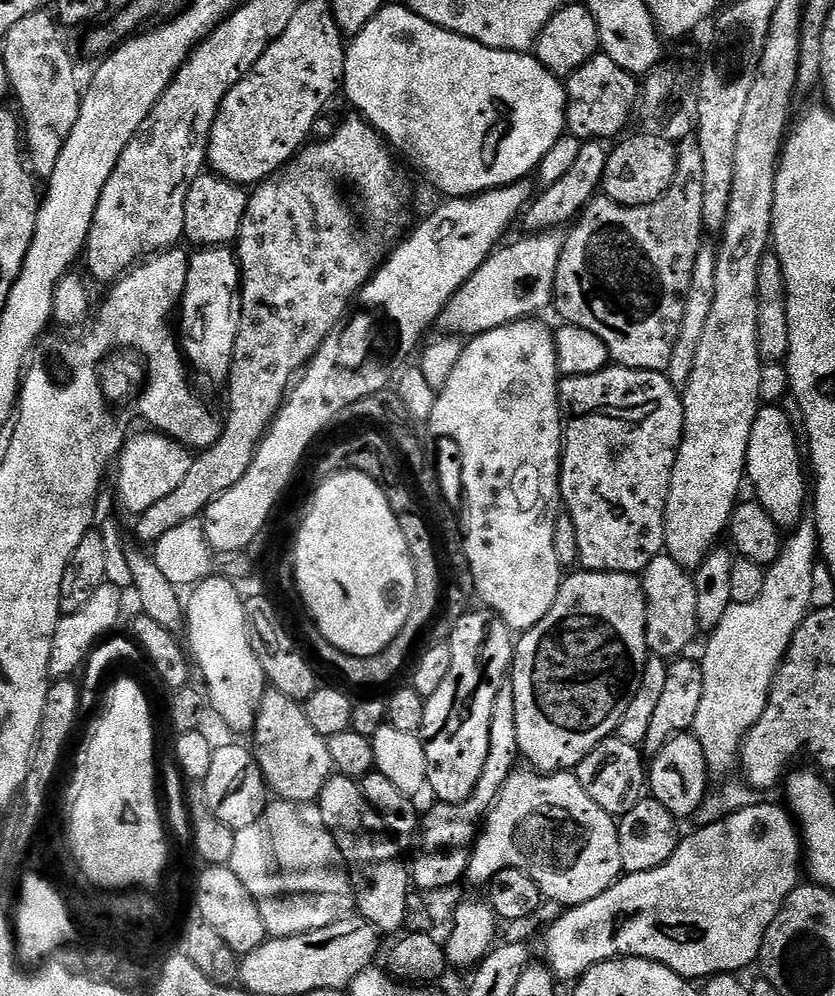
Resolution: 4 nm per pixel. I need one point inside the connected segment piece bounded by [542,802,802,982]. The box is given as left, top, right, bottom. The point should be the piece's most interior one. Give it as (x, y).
(704, 912)

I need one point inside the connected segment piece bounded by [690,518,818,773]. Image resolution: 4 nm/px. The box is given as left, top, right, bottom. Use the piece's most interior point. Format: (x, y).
(741, 657)

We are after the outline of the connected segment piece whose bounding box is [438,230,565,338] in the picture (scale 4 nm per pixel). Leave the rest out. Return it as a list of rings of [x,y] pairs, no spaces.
[[[541,230],[535,234],[525,235],[525,240],[516,240],[509,248],[497,247],[491,256],[478,266],[478,270],[452,295],[448,305],[442,310],[438,324],[448,334],[463,332],[466,338],[478,336],[519,320],[527,320],[540,314],[544,307],[551,305],[556,291],[556,271],[560,255],[564,249],[565,233],[560,230]]]

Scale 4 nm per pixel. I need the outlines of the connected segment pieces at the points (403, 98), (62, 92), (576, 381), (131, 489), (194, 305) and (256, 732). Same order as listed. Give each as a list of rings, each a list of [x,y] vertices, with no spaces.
[[[400,2],[384,6],[347,45],[342,92],[343,95],[348,95],[349,102],[360,111],[357,113],[367,120],[397,153],[405,152],[428,175],[429,182],[438,191],[445,192],[443,195],[448,198],[467,198],[488,192],[491,188],[504,188],[508,184],[523,181],[531,172],[533,175],[539,169],[542,158],[546,158],[546,150],[550,150],[550,146],[554,146],[554,142],[558,142],[558,138],[566,132],[565,85],[561,77],[546,70],[535,55],[528,52],[503,52],[497,48],[487,48],[476,40],[460,36],[457,32],[439,28],[437,24],[430,23],[417,12],[411,12]]]
[[[43,11],[22,18],[22,22],[9,30],[2,40],[2,57],[9,86],[14,96],[16,94],[15,107],[26,137],[26,160],[31,171],[40,178],[54,174],[54,166],[58,166],[58,154],[62,154],[62,146],[70,130],[74,130],[74,122],[78,122],[84,97],[82,80],[80,84],[72,52],[63,34],[55,15]]]
[[[609,366],[601,372],[585,376],[566,376],[560,381],[560,407],[563,415],[568,416],[564,425],[562,451],[560,454],[560,500],[563,511],[570,517],[574,526],[578,548],[578,564],[589,572],[627,572],[643,573],[644,567],[655,556],[664,552],[664,511],[668,501],[668,487],[672,477],[672,467],[676,461],[676,452],[680,448],[680,439],[684,433],[684,401],[677,385],[672,384],[663,372],[643,372],[637,368]]]
[[[145,431],[137,436],[129,435],[118,457],[120,477],[116,480],[116,488],[120,491],[120,500],[125,510],[131,514],[150,510],[154,502],[166,498],[166,494],[170,494],[182,483],[182,478],[186,478],[193,462],[189,449],[183,444],[160,431]]]
[[[228,246],[193,251],[188,258],[184,298],[178,309],[178,336],[187,363],[202,375],[223,381],[232,364],[239,318],[240,261],[235,251]]]
[[[265,691],[250,739],[252,753],[256,755],[273,797],[289,804],[305,806],[319,801],[322,786],[333,776],[334,769],[327,739],[320,736],[314,726],[310,726],[301,701],[286,698],[286,694]]]

